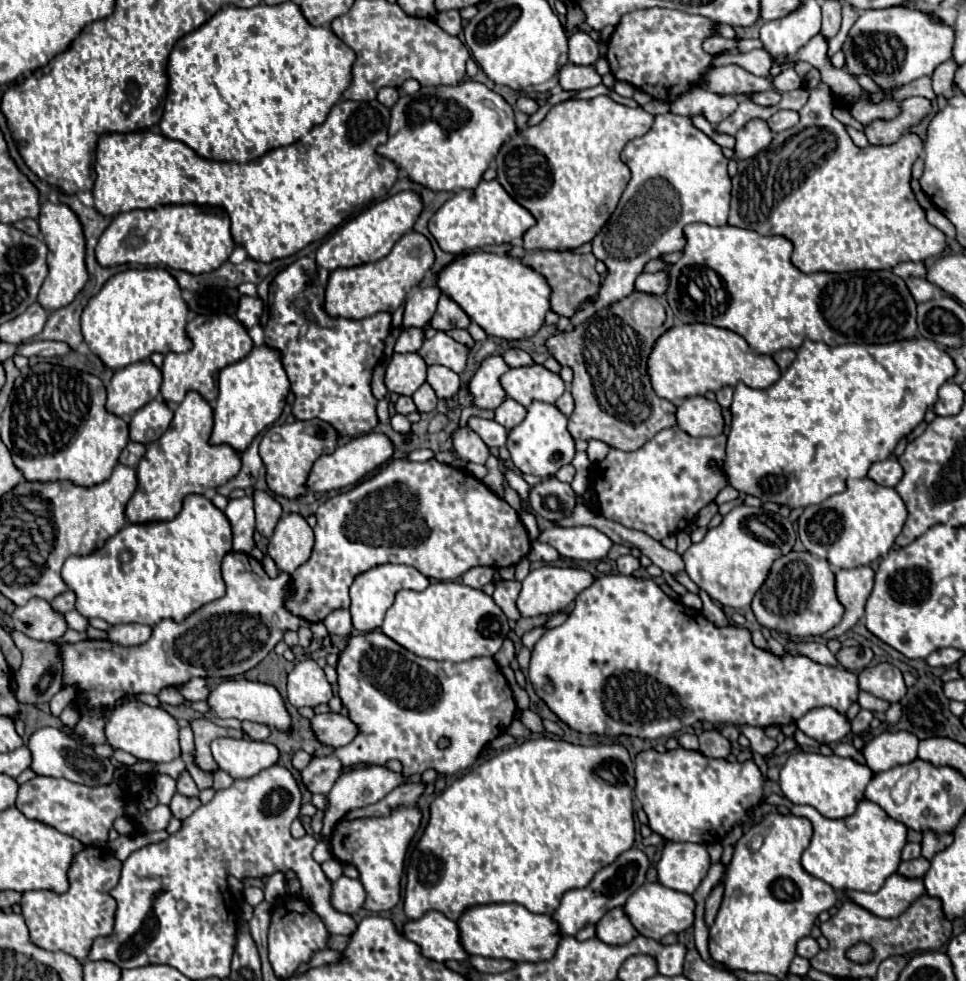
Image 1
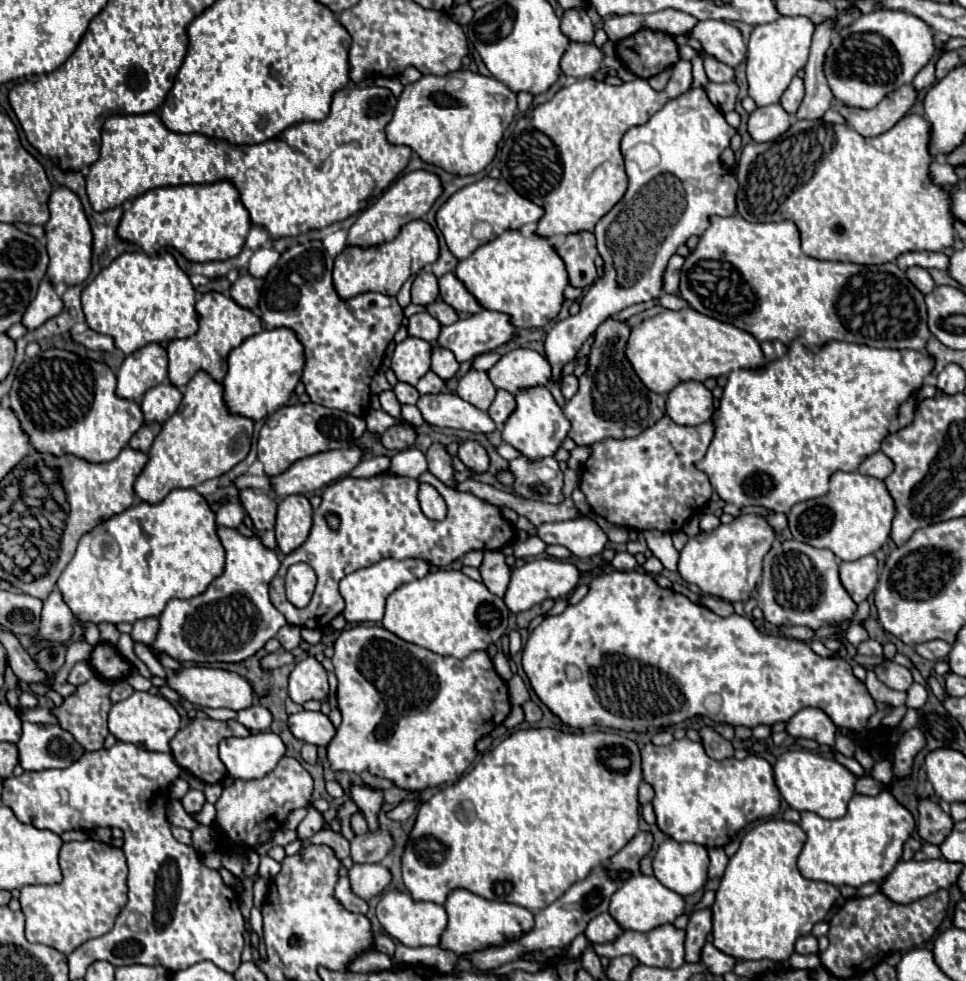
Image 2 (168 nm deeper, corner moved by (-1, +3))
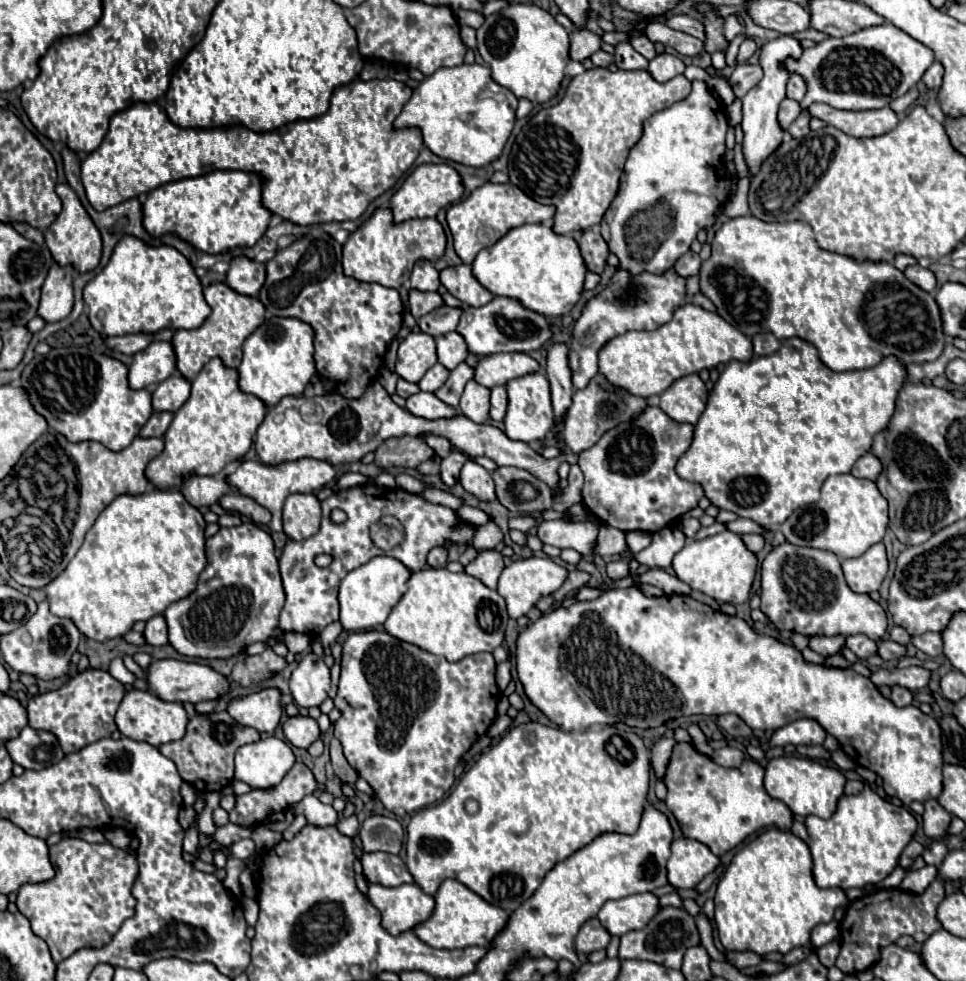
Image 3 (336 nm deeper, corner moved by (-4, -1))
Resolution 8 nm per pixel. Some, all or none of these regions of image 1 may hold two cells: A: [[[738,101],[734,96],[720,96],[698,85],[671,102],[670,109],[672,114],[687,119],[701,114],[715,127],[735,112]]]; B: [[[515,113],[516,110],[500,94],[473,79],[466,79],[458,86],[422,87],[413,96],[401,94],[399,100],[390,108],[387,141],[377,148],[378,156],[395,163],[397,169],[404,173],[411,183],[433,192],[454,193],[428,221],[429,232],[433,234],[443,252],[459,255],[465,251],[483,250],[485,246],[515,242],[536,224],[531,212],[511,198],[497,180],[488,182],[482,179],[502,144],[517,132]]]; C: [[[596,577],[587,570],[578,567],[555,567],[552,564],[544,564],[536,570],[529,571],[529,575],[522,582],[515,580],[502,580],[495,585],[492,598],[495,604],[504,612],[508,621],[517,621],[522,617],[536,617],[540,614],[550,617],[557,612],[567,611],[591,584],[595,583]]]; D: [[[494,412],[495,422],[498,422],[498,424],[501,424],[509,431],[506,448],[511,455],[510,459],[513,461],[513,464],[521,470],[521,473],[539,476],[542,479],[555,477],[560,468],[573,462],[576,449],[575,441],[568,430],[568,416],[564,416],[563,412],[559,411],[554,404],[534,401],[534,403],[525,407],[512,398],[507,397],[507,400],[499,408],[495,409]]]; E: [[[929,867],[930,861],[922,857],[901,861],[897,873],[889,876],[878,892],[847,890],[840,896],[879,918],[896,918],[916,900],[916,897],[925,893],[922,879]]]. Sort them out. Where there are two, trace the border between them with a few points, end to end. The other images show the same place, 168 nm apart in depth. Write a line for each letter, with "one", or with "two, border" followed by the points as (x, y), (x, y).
A: one
B: two, border (482, 179), (473, 189), (460, 189), (454, 193)
C: two, border (522, 582), (516, 600), (516, 608), (522, 616)
D: two, border (527, 407), (525, 417), (509, 431)
E: two, border (896, 874), (898, 873), (905, 878), (921, 879)

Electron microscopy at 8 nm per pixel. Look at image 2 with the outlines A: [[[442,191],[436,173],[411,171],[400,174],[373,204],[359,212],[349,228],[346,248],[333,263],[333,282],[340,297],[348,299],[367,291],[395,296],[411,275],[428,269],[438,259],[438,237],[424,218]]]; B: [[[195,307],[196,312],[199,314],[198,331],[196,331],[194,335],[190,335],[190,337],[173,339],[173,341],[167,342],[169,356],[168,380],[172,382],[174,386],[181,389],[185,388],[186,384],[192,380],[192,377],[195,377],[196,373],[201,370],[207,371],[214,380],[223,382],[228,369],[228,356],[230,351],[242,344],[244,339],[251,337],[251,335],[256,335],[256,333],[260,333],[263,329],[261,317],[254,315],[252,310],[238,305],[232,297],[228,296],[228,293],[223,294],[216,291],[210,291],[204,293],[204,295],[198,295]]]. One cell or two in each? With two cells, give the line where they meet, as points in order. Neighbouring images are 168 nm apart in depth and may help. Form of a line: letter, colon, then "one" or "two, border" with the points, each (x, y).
A: two, border (423, 219), (415, 218), (406, 222), (390, 240), (365, 247), (352, 244), (346, 246)
B: one

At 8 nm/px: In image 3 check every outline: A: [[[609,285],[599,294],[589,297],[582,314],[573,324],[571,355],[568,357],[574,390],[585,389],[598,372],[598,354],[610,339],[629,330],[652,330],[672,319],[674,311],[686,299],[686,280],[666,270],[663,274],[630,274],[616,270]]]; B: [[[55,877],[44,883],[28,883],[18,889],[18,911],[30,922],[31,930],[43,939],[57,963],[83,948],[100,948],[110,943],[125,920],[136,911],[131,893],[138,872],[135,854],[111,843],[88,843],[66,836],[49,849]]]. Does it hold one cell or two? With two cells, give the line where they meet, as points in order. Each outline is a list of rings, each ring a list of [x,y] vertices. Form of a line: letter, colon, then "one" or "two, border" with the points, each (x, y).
A: one
B: one

